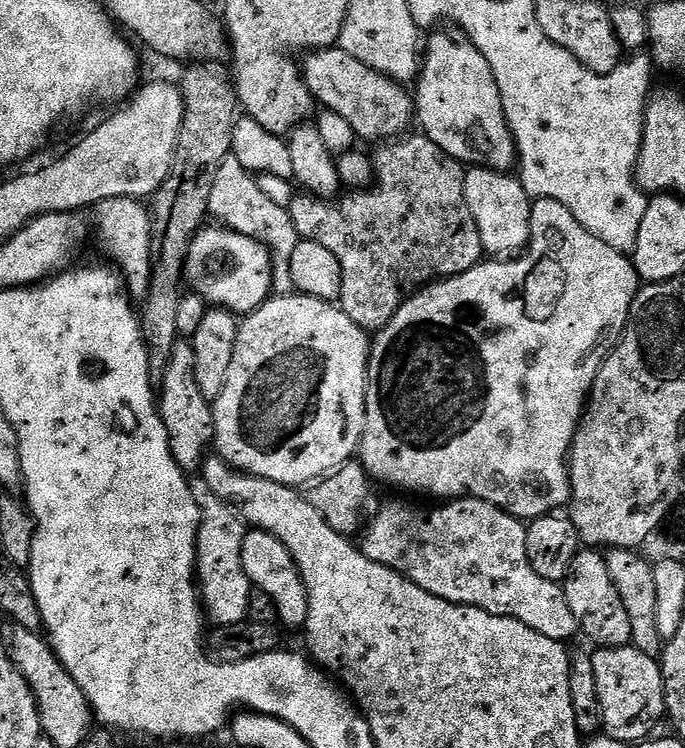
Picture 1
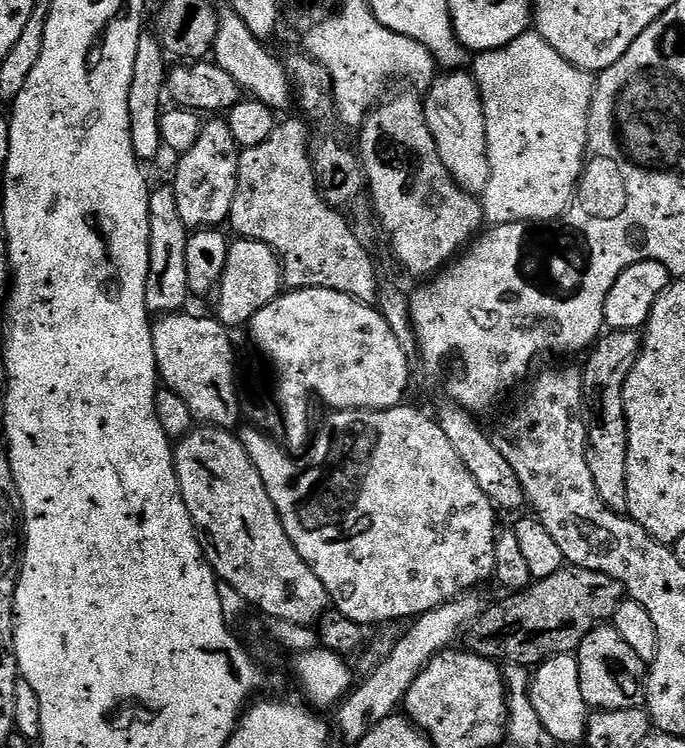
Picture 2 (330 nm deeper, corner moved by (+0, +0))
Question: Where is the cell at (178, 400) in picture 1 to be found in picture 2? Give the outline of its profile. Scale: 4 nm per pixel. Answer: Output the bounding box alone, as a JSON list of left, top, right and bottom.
[146,186,190,314]

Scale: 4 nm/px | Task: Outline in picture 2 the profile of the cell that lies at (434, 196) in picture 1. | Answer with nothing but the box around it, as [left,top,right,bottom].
[230,119,378,301]

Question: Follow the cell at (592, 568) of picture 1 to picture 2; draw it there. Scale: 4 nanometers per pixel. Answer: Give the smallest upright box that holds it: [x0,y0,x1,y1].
[574,622,646,712]

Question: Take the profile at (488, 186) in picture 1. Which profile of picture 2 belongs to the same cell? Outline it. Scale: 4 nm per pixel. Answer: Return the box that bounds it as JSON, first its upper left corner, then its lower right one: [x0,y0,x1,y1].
[423,70,490,194]

